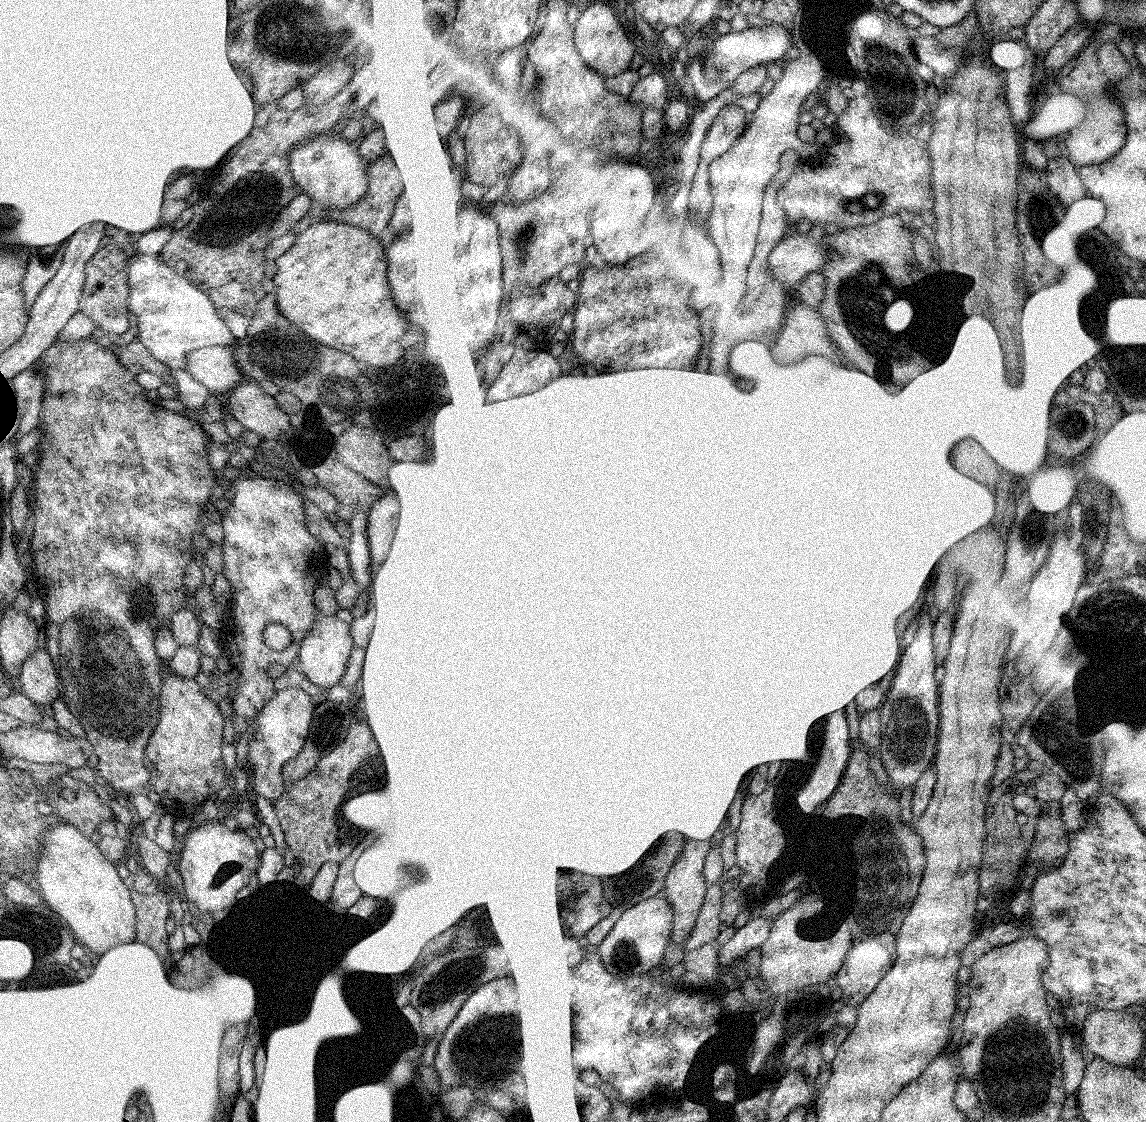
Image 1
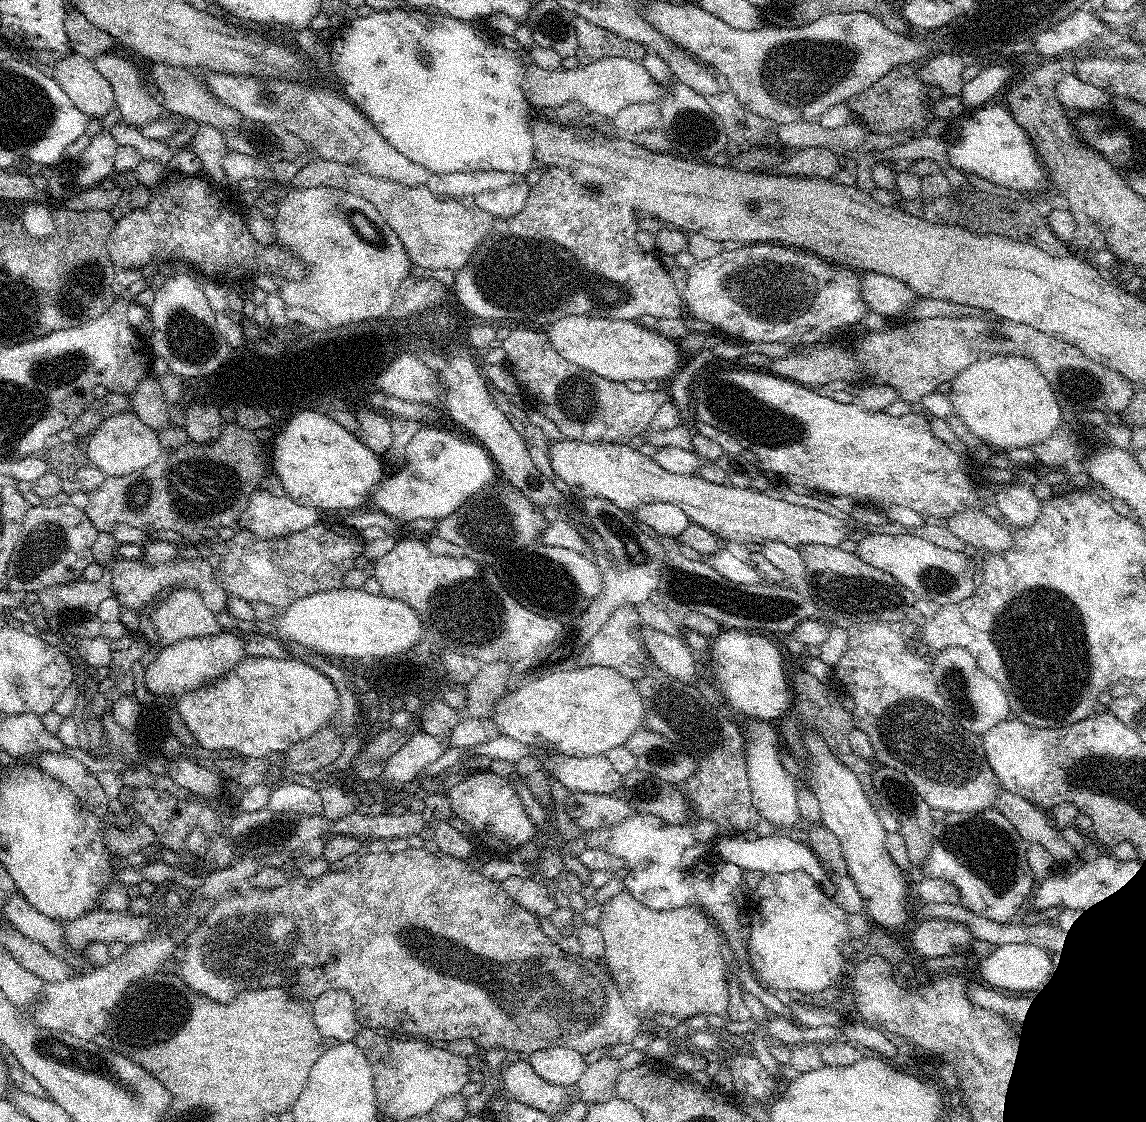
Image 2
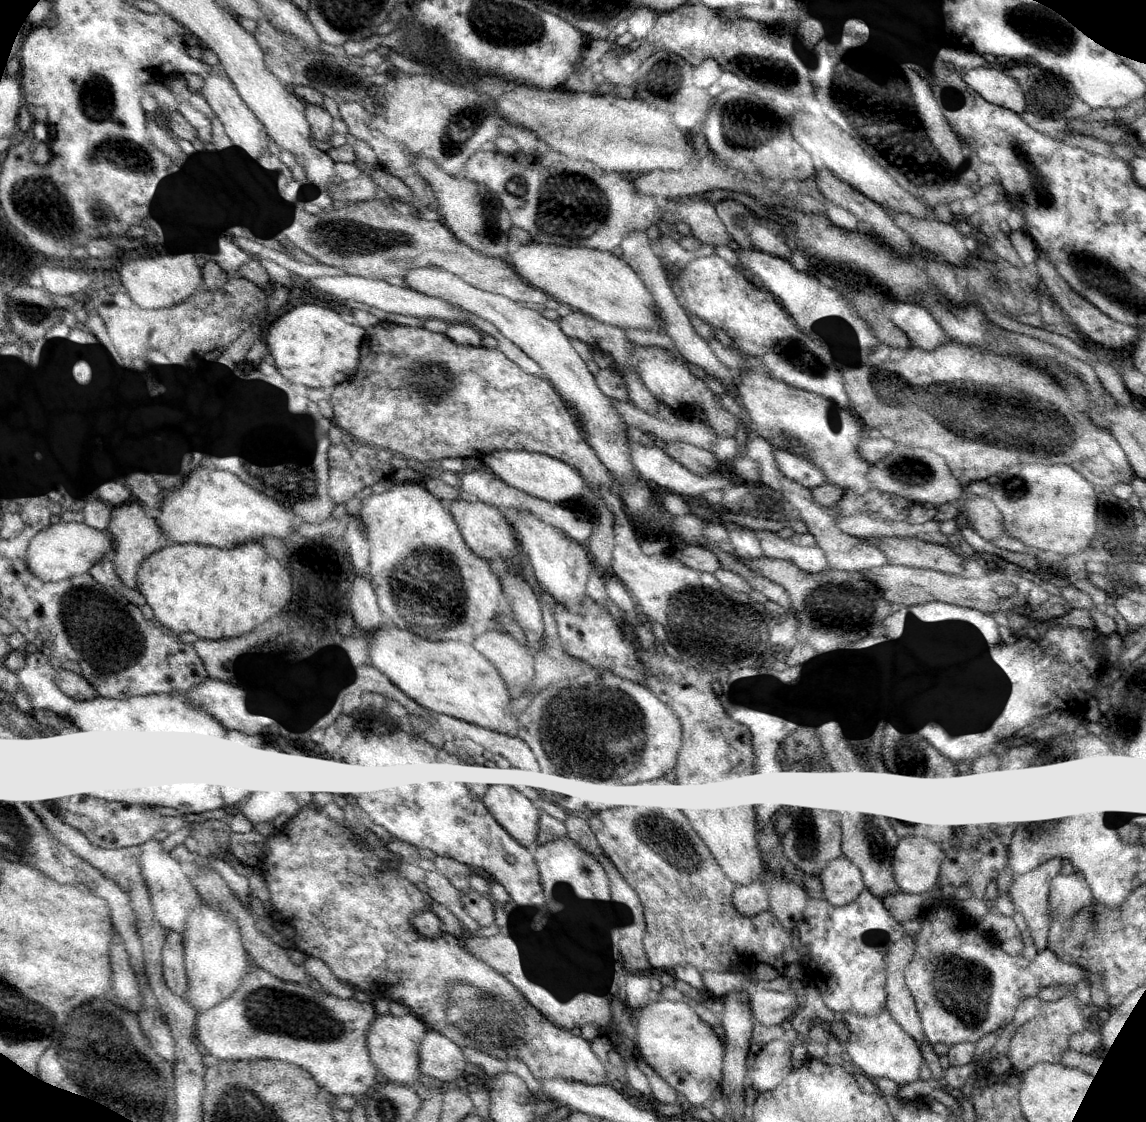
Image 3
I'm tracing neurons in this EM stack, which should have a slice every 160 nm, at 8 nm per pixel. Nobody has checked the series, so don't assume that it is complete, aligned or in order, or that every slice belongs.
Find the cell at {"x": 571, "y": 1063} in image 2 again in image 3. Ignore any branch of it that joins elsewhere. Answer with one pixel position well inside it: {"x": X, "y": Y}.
{"x": 442, "y": 1058}

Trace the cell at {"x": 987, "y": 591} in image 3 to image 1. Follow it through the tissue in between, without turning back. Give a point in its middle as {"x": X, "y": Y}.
{"x": 686, "y": 889}

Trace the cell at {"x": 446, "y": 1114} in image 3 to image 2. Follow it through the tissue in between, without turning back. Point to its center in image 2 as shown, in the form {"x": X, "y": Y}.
{"x": 599, "y": 1081}

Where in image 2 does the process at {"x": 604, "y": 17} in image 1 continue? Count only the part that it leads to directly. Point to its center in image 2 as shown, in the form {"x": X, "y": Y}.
{"x": 122, "y": 442}

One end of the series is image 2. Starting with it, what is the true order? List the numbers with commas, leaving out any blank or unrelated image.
2, 1, 3

